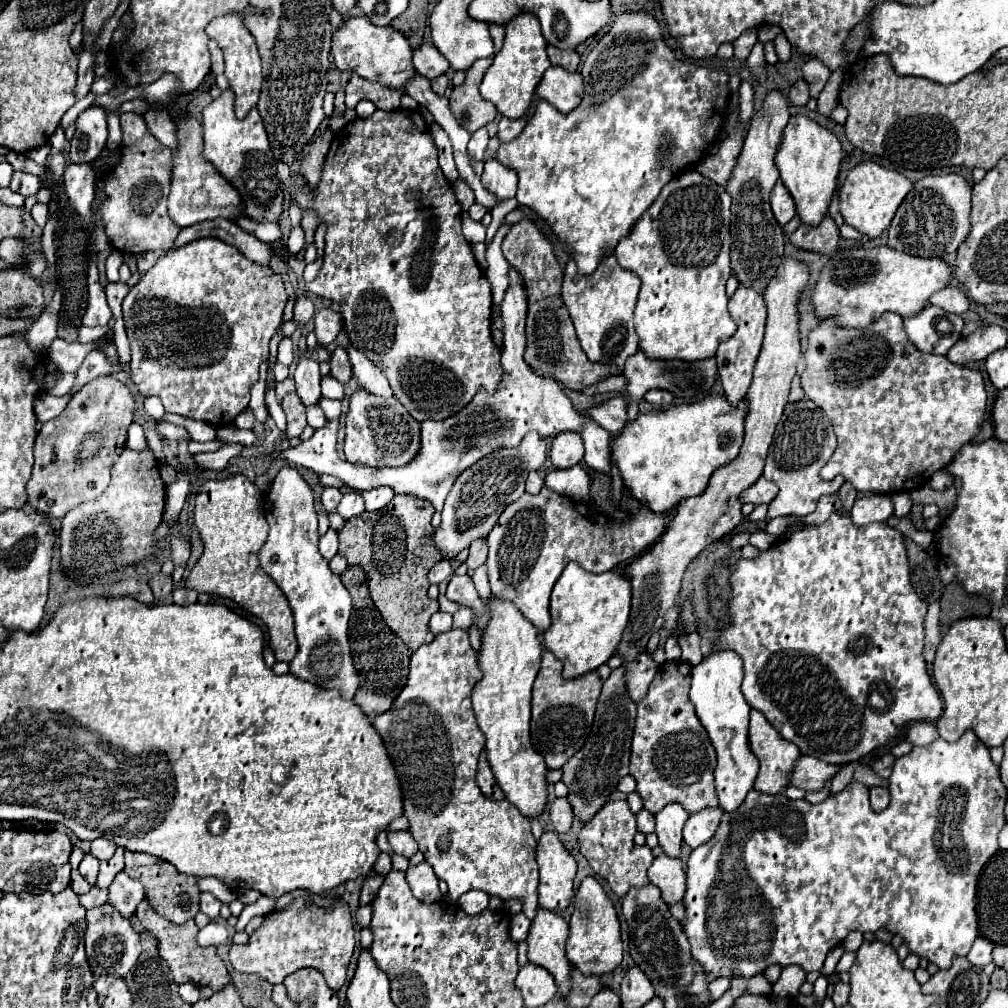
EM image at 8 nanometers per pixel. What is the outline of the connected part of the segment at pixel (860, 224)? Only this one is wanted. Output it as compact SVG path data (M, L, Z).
M864 161L848 171L848 177L838 191L840 213L850 227L858 229L868 237L878 237L882 231L888 229L898 205L902 203L902 199L908 195L910 189L912 183L902 173L890 171L872 161Z

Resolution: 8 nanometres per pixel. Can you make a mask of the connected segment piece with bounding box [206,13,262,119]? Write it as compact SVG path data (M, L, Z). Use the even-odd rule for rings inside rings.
M236 13L236 15L222 15L222 17L212 19L212 23L206 27L206 31L208 31L208 37L218 41L220 49L224 51L224 61L226 61L224 75L228 77L230 89L236 95L236 117L244 119L250 113L250 109L256 107L258 95L260 95L260 85L262 85L260 55L258 55L256 41L252 39L250 31L246 31L240 13Z

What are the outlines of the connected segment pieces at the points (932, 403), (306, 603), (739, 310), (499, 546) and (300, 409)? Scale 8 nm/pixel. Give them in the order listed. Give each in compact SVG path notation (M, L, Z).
M884 313L878 321L870 323L864 329L838 329L832 327L830 321L828 323L820 323L816 329L812 329L808 333L808 349L804 353L804 369L800 373L800 385L804 389L804 393L808 395L808 399L812 399L816 405L822 407L822 411L828 415L834 433L838 437L838 447L832 455L832 459L828 461L828 465L820 471L820 477L830 481L836 475L844 475L846 481L850 481L858 491L870 491L870 493L896 493L896 491L910 491L926 481L930 481L930 477L936 471L946 469L956 451L974 439L974 435L980 431L980 425L984 421L984 413L986 413L986 389L984 389L984 379L980 375L980 371L970 369L970 367L962 367L962 365L954 365L950 363L946 357L936 357L936 355L924 355L922 351L918 351L914 347L914 343L908 339L906 331L904 331L904 323L902 317L896 313Z
M282 467L276 475L266 497L266 521L270 523L270 535L260 551L260 563L288 597L296 621L298 655L290 663L290 673L320 687L336 687L344 697L354 699L360 681L348 643L352 599L348 589L342 585L340 575L330 571L328 561L318 551L314 491L294 467Z
M738 287L738 291L734 293L734 297L728 303L728 313L732 315L734 323L738 325L738 331L732 335L732 339L728 339L726 343L720 343L718 353L716 353L716 361L718 361L718 371L720 371L720 381L724 387L724 397L728 399L728 403L732 407L736 407L736 403L740 403L750 387L752 381L752 371L762 347L762 339L764 339L764 325L766 325L766 307L764 307L764 297L756 291L752 291L750 287Z
M544 487L538 495L524 493L518 501L510 503L500 515L498 523L486 537L488 541L488 577L492 595L512 601L520 613L544 633L550 627L550 593L560 573L570 561L576 561L590 573L604 573L620 563L640 555L648 549L666 527L664 513L652 513L640 507L630 521L618 525L614 519L592 513L588 507L572 503L572 499Z
M288 393L284 399L282 399L282 407L286 411L286 417L288 417L288 435L294 437L298 435L298 431L304 431L306 427L306 407L302 405L298 393Z

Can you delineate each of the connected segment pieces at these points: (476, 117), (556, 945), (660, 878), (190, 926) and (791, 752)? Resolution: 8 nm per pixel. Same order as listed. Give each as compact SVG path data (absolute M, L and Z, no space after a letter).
M492 57L478 59L466 71L466 81L462 85L454 87L454 91L450 95L452 115L468 133L474 133L476 129L484 127L498 115L496 107L490 101L482 99L482 95L478 91L482 77L490 65L492 65Z
M538 909L528 935L528 961L548 969L554 975L556 987L564 997L572 989L570 961L566 959L568 933L568 921L564 921L554 911Z
M664 853L658 855L648 869L648 879L660 889L662 899L668 905L680 903L684 899L686 879L684 879L684 865L680 859L672 859Z
M144 899L138 909L136 909L136 917L140 921L140 925L150 931L156 939L158 939L158 951L160 951L160 957L168 963L172 975L174 975L174 981L178 985L182 983L194 983L198 987L202 985L208 985L212 987L214 993L222 991L228 983L230 983L230 975L228 975L228 969L226 965L222 963L222 959L218 957L216 949L214 947L200 947L196 943L196 933L198 933L198 927L194 921L186 921L182 925L176 925L176 923L170 923L166 921L164 917L160 917L152 907L150 903Z
M756 709L750 713L750 747L760 759L760 773L754 789L766 795L784 791L802 753L796 745L782 739L780 733Z

